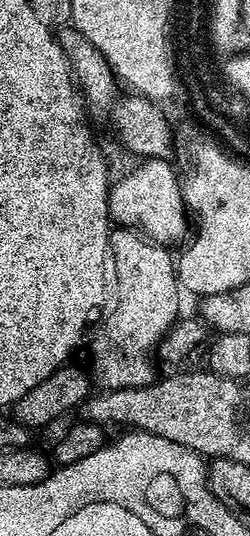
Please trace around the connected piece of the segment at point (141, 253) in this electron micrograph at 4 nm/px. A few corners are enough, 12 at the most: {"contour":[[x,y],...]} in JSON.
{"contour":[[131,226],[108,242],[116,309],[91,341],[100,390],[146,386],[181,315],[174,256]]}

